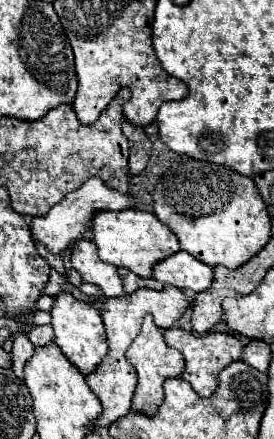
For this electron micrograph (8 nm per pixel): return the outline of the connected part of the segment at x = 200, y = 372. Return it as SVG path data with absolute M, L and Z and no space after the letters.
M171 327L165 333L165 343L177 351L183 353L185 357L185 371L181 375L181 379L185 379L187 383L193 385L193 389L201 395L201 397L211 397L219 385L219 373L233 361L241 359L241 353L245 349L245 345L241 343L239 347L239 339L231 333L207 333L207 335L197 335L191 331L185 331L181 327Z

